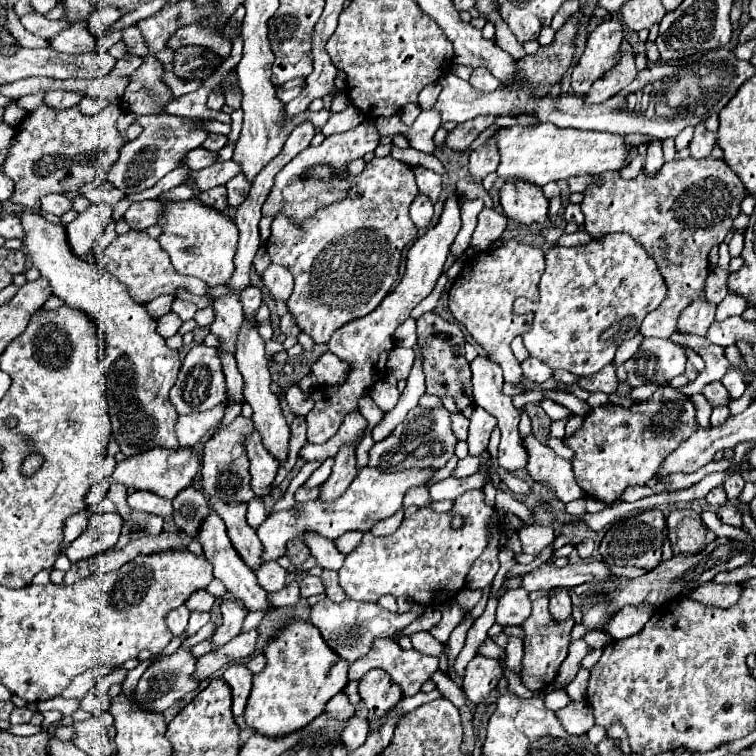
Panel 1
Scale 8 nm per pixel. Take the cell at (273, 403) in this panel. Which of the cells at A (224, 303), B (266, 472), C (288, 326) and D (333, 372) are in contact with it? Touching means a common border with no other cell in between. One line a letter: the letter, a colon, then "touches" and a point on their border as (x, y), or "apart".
A: touches (237, 336)
B: touches (265, 446)
C: apart
D: apart

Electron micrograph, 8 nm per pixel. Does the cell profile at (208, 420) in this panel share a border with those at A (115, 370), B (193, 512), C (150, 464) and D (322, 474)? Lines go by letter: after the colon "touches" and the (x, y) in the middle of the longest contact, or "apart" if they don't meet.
A: touches (175, 431)
B: apart
C: touches (188, 447)
D: apart

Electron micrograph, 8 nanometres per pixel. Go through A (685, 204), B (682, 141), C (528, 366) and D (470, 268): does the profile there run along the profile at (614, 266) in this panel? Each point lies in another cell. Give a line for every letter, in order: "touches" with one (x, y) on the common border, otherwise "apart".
A: touches (655, 264)
B: apart
C: touches (542, 362)
D: touches (530, 300)

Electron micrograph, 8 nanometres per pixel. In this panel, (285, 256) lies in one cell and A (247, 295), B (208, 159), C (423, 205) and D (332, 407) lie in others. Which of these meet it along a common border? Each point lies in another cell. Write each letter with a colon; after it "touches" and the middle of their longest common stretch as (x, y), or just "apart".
A: apart
B: apart
C: touches (409, 213)
D: touches (362, 316)

